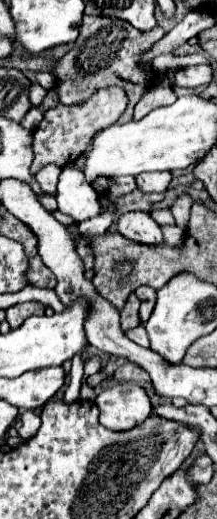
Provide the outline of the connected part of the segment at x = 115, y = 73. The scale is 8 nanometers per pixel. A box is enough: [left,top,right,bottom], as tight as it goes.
[54,16,166,122]

